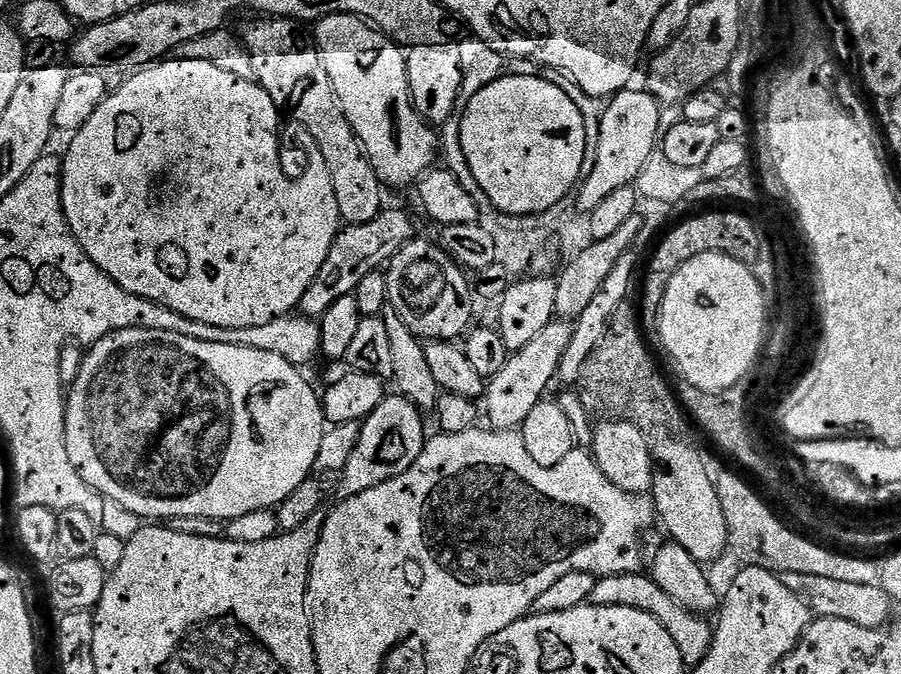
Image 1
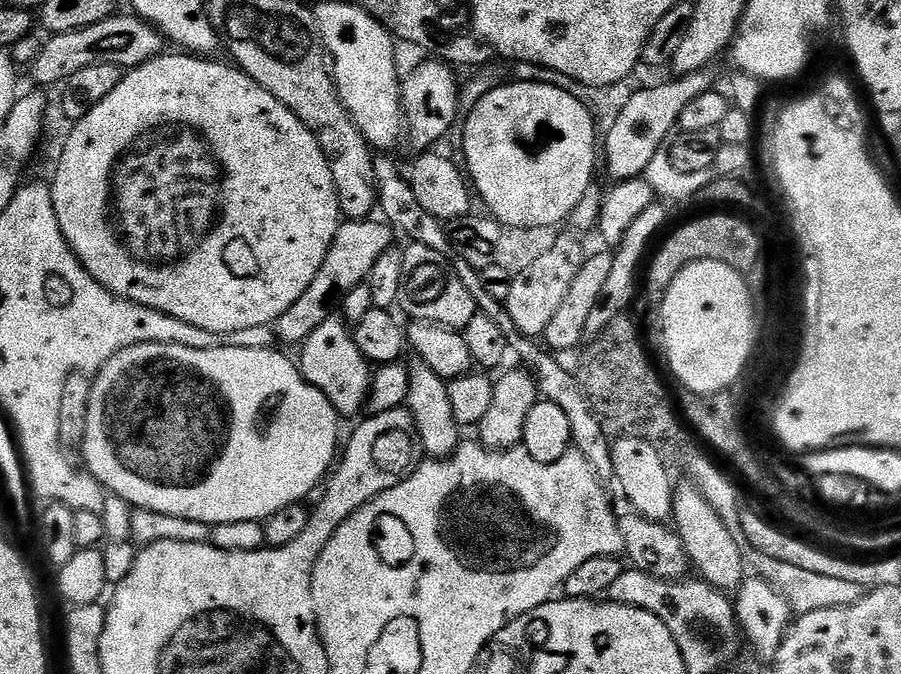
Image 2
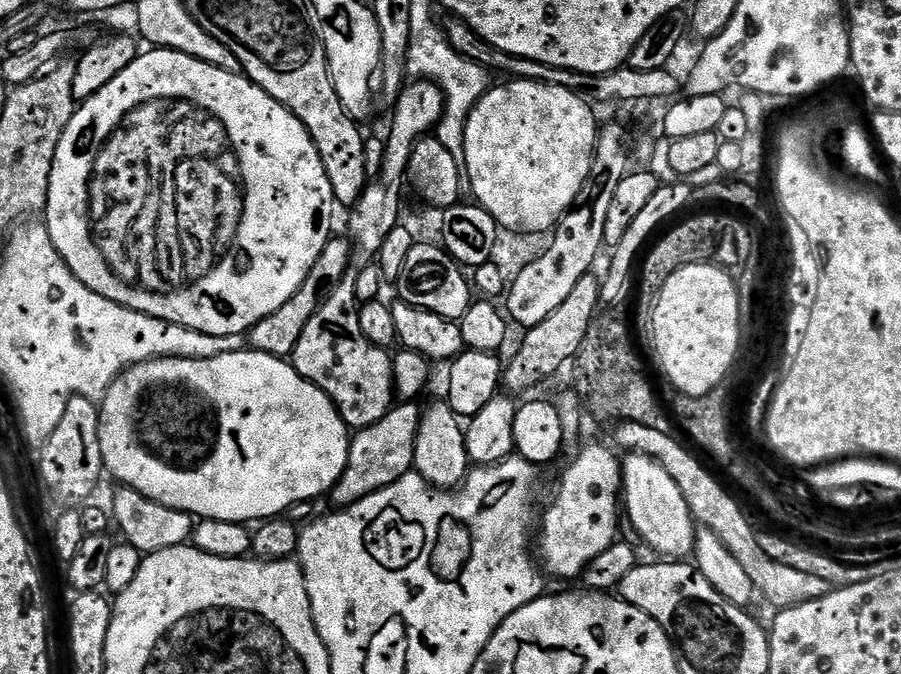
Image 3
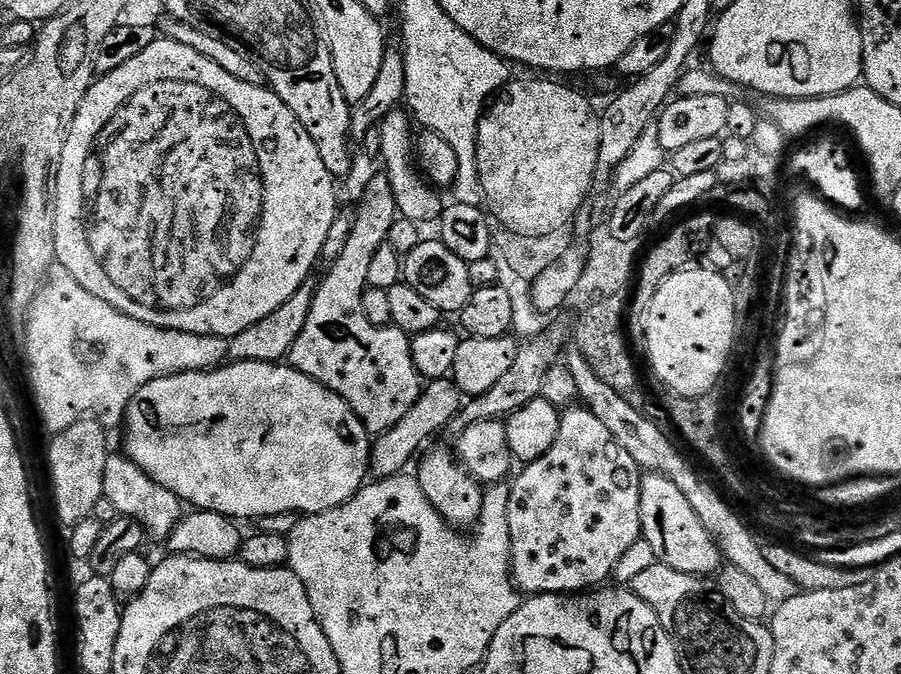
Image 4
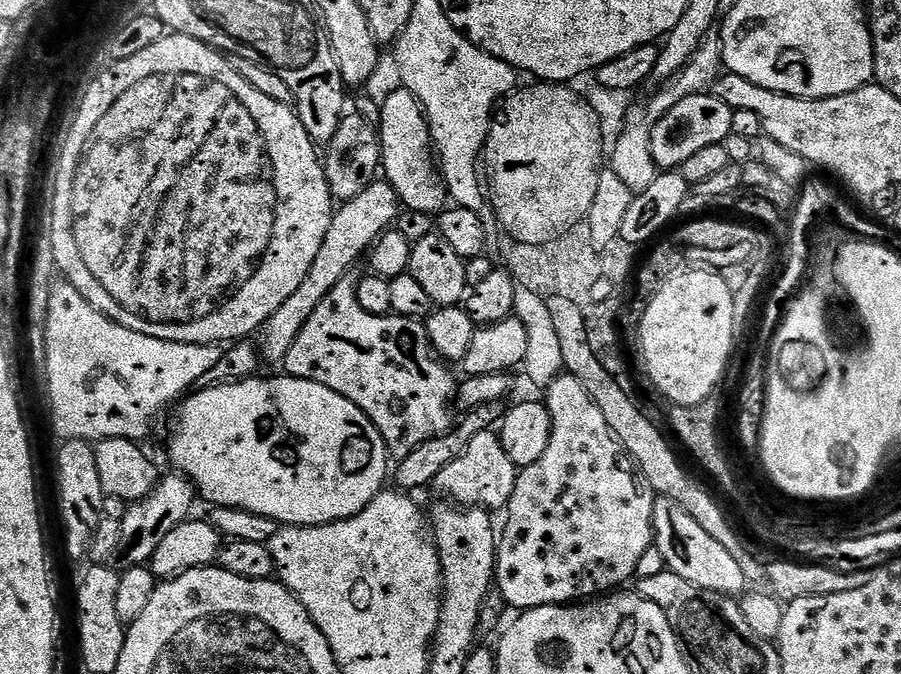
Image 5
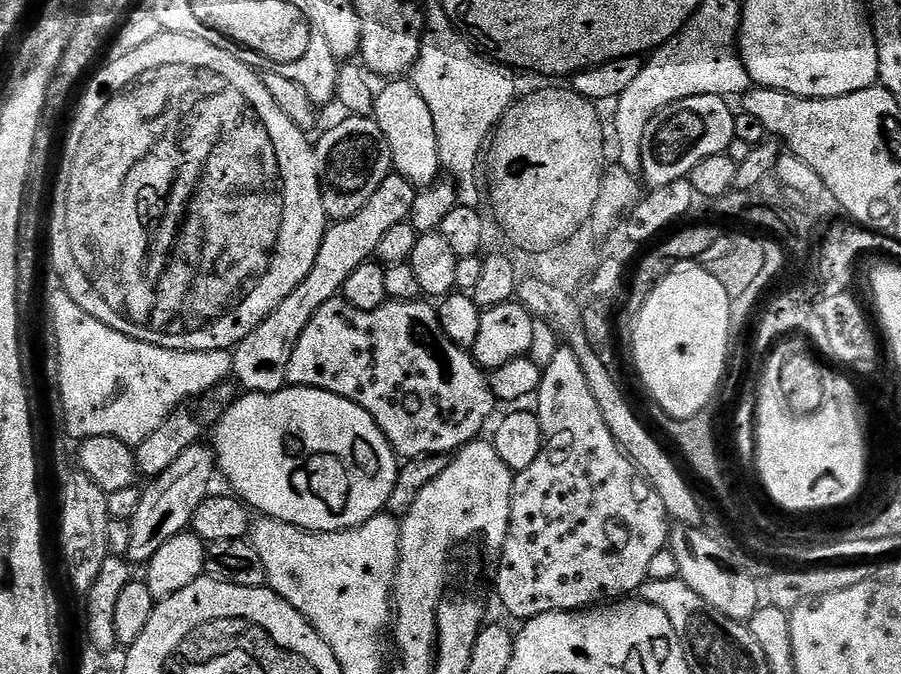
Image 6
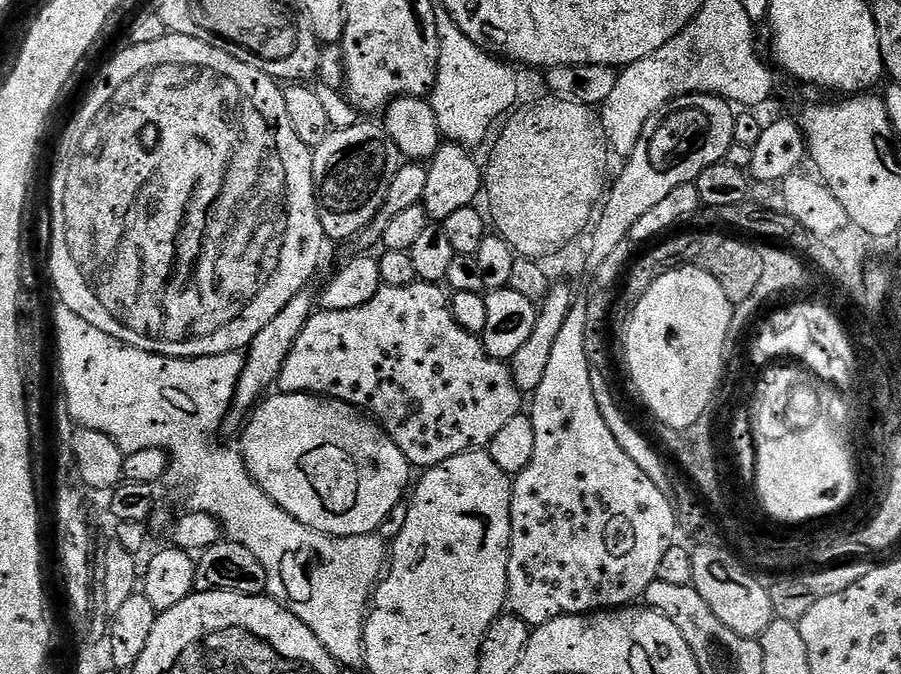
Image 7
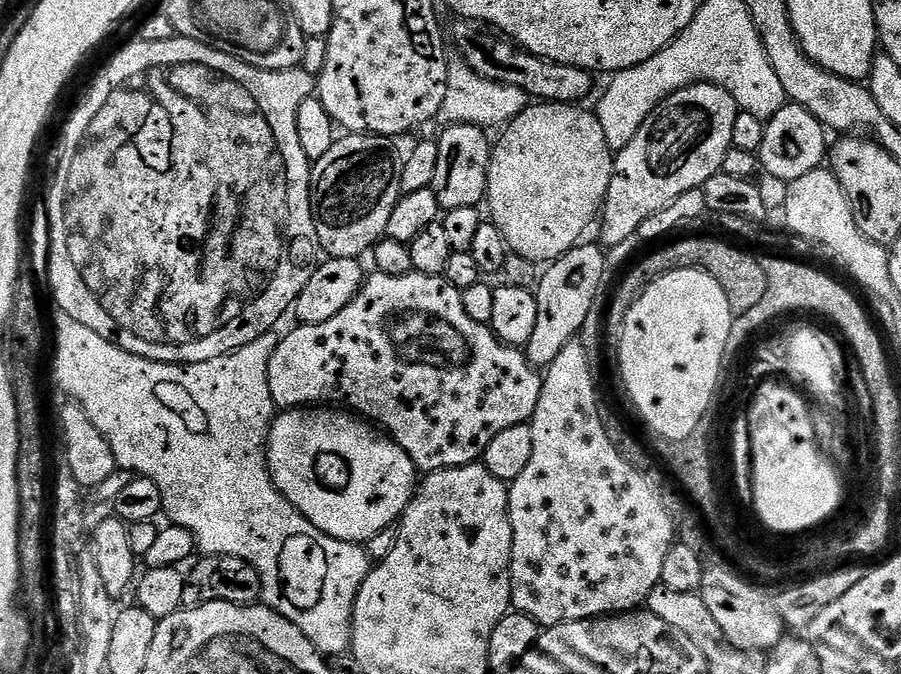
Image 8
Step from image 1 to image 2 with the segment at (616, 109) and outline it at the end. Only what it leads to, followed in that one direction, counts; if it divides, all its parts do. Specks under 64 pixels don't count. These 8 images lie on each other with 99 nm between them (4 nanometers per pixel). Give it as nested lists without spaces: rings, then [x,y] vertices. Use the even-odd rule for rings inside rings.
[[[701,70],[677,75],[677,80],[668,80],[665,84],[644,88],[641,92],[634,93],[621,108],[619,105],[610,130],[602,140],[602,160],[603,163],[604,160],[608,163],[608,172],[613,181],[645,175],[654,154],[658,154],[665,147],[666,141],[679,125],[682,110],[686,110],[686,102],[694,102],[698,94],[706,94],[713,87],[708,74],[707,71]]]

